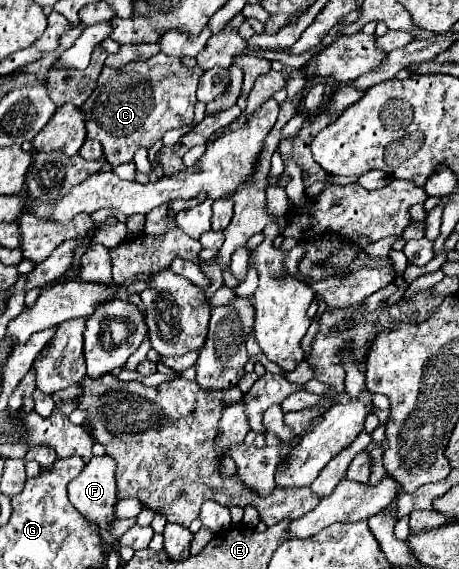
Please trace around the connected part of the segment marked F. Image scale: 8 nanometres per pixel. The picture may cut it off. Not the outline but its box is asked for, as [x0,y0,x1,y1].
[69,456,117,530]

